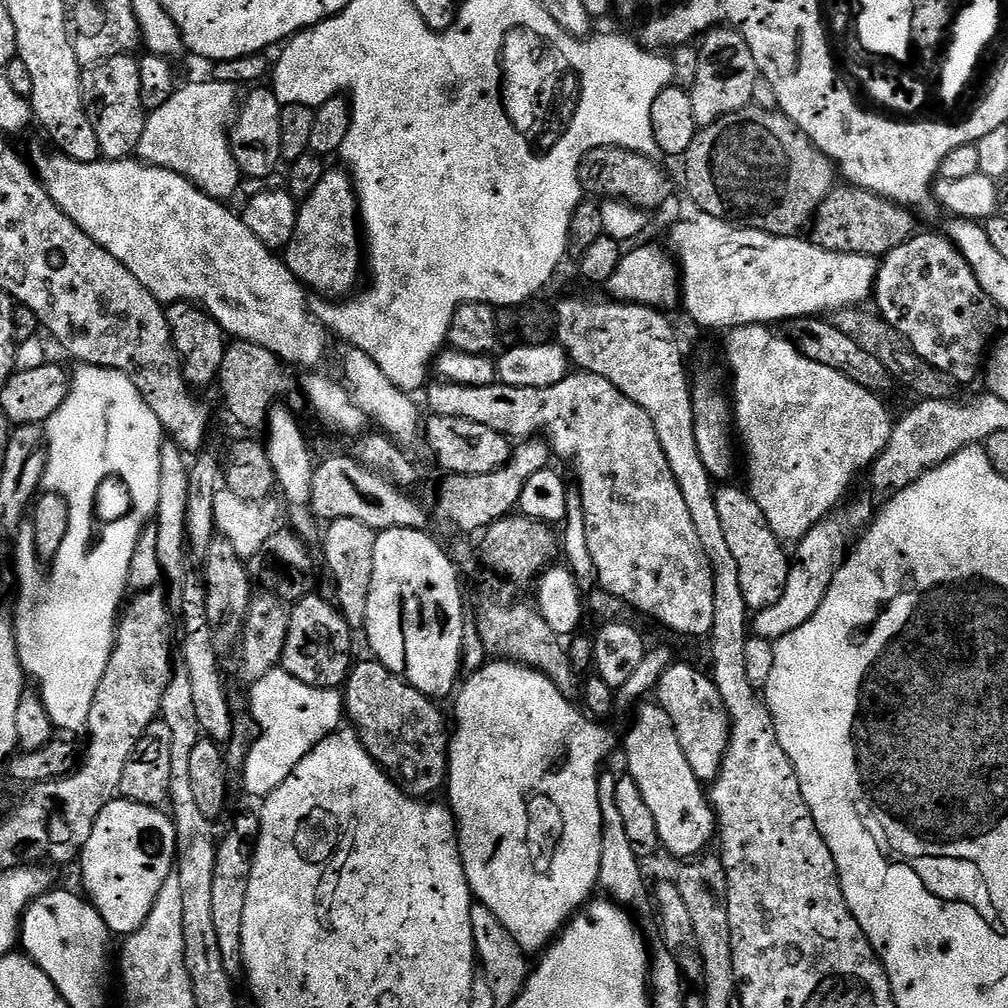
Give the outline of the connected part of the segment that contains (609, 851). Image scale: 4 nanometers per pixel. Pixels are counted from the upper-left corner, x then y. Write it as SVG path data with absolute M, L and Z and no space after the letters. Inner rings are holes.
M601 771L598 782L598 806L602 810L602 862L600 863L599 887L604 888L603 895L625 909L644 908L650 904L650 884L644 881L644 872L640 869L641 857L634 854L623 819L618 810L617 773Z

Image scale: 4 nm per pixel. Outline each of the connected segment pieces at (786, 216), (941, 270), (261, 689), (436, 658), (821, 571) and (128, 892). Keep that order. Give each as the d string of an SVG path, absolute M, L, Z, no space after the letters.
M757 106L734 110L734 114L726 114L726 118L700 128L694 142L690 142L690 150L684 152L682 163L684 184L703 215L771 236L800 236L803 228L805 231L811 225L818 206L838 180L838 169L830 157L822 154L789 116Z
M921 231L910 237L902 246L890 250L887 256L879 261L876 270L876 287L874 289L875 311L887 322L934 370L942 370L957 385L968 384L982 372L986 353L990 345L997 339L996 303L978 286L978 278L974 270L970 270L970 262L962 258L962 254L952 245L947 235L935 236L932 232Z
M279 666L255 681L251 688L250 715L256 721L258 735L248 752L242 775L245 790L252 796L263 798L290 778L294 766L298 766L322 738L341 727L346 709L344 697L337 689L306 686L306 682L298 682L298 678L286 674Z
M395 528L377 535L374 542L374 578L370 582L370 602L366 602L363 631L368 632L371 655L391 672L410 682L410 686L422 694L433 698L451 697L457 691L462 676L460 656L466 651L464 596L460 593L461 573L454 560L452 565L451 558L428 534L419 528Z
M856 500L853 504L847 504L833 511L827 518L818 521L795 545L796 556L800 561L792 564L782 598L778 598L774 606L755 613L755 635L761 636L763 640L775 642L786 634L798 630L802 622L810 622L810 618L814 618L818 606L822 606L834 582L834 574L838 574L838 570L844 565L858 533L867 528L874 519L874 507L872 508L870 501Z
M123 798L111 800L106 810L98 814L94 830L90 830L90 842L86 842L78 857L87 899L98 910L109 933L116 935L117 932L120 938L131 936L140 929L142 922L146 922L150 910L156 905L158 890L162 890L166 878L173 875L175 863L176 831L171 815L159 807Z

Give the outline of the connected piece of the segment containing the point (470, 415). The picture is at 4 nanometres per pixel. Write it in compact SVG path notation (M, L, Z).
M579 370L564 376L562 382L554 382L554 386L542 386L541 388L527 388L526 386L506 386L502 383L494 383L490 386L462 386L449 380L437 379L429 383L427 411L433 416L445 416L446 418L466 418L470 422L478 422L482 426L490 426L509 438L536 438L543 437L547 440L549 449L556 452L564 460L569 460L576 467L576 476L580 479L578 485L582 504L586 510L586 543L590 545L590 558L594 558L594 566L598 570L598 584L603 591L617 601L625 600L633 604L642 612L653 616L660 624L665 624L674 632L681 632L684 636L707 637L714 626L714 574L710 558L706 558L706 550L702 550L702 538L698 538L698 530L694 530L694 521L690 518L690 509L686 506L686 498L682 498L682 490L678 488L678 482L674 478L674 470L670 470L670 462L666 462L666 454L662 454L662 442L658 442L658 430L654 430L654 422L650 422L650 414L642 410L622 390L618 390L606 378L598 378L598 374L590 374Z

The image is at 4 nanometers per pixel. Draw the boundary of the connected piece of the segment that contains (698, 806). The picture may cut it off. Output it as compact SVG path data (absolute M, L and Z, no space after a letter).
M651 702L652 704L644 704L636 712L636 721L632 724L632 729L628 732L628 737L623 737L622 748L624 744L624 756L628 759L628 768L626 768L627 775L631 776L634 782L638 782L638 790L642 790L642 799L646 801L646 807L654 813L654 822L658 826L658 838L662 845L663 851L668 851L672 856L684 856L680 858L691 858L694 856L699 856L705 851L704 848L708 843L713 843L714 837L718 832L718 825L716 822L716 814L710 803L709 797L706 795L705 789L704 792L702 789L702 782L694 774L694 770L690 770L690 762L686 762L686 754L682 754L682 746L678 746L678 738L676 737L676 731L674 726L670 722L670 714L666 714L666 710L662 710L659 706L659 703Z

